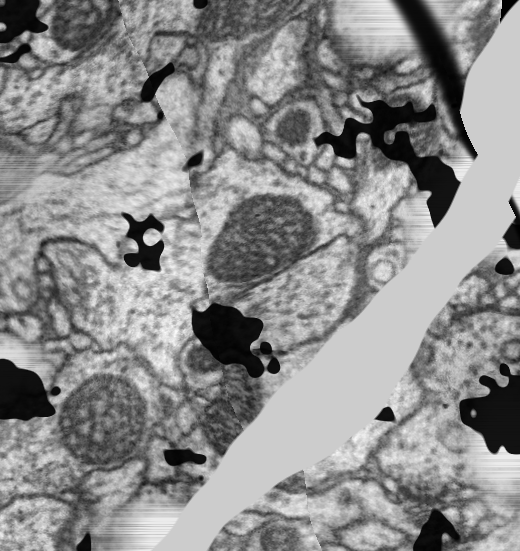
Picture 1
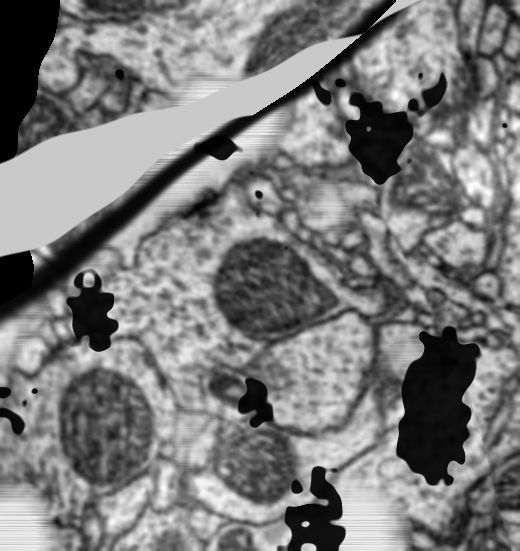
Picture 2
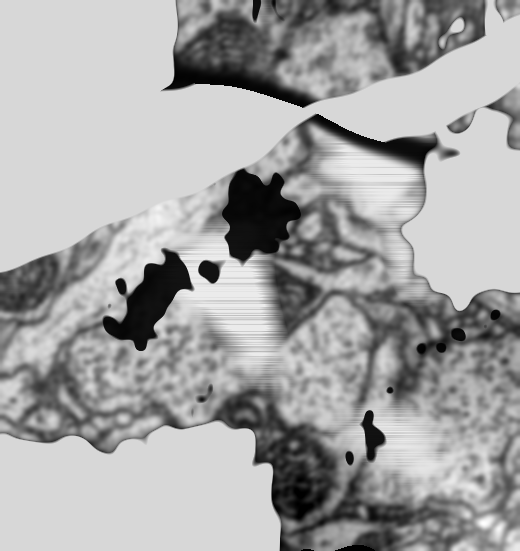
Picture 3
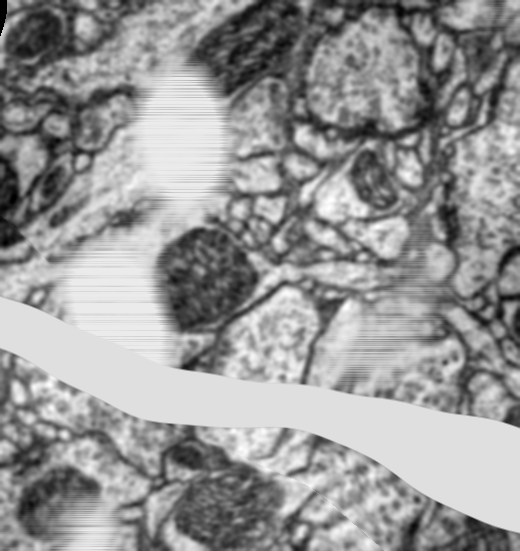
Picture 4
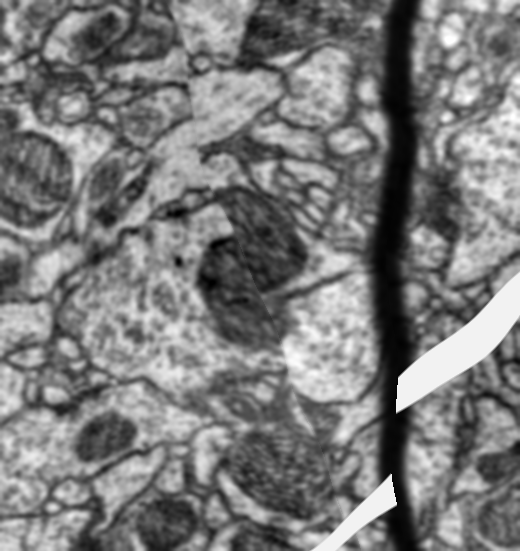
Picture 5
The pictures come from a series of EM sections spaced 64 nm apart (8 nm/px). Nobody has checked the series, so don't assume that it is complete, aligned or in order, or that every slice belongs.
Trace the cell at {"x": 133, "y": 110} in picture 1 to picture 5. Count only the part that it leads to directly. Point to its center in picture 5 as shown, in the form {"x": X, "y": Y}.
{"x": 108, "y": 116}

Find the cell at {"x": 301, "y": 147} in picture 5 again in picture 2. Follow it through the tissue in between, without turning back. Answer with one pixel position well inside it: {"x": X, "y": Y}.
{"x": 354, "y": 193}

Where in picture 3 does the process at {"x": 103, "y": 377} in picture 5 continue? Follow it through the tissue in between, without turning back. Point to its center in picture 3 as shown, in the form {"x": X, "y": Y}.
{"x": 104, "y": 422}

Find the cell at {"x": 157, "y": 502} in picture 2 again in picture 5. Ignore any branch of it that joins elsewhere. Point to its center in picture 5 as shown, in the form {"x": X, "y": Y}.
{"x": 171, "y": 480}

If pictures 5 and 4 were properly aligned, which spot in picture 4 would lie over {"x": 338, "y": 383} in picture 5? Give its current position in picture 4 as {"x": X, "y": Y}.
{"x": 253, "y": 439}

